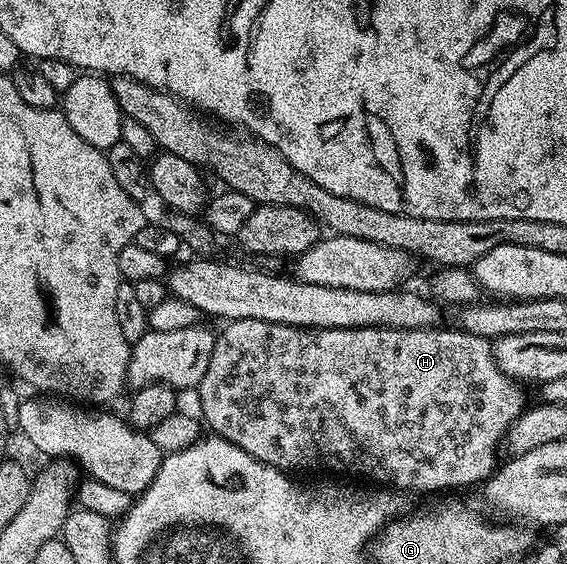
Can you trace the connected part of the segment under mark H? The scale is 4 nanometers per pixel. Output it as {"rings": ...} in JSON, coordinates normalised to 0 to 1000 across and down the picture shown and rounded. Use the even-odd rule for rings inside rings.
{"rings":[[[414,566],[395,574],[397,580],[388,589],[381,589],[376,605],[376,624],[372,640],[365,647],[365,661],[358,661],[358,676],[346,686],[351,697],[351,711],[358,711],[358,732],[354,743],[377,764],[384,780],[422,789],[429,803],[443,803],[457,817],[471,824],[489,828],[494,835],[504,839],[522,837],[522,828],[575,828],[580,835],[603,835],[608,842],[638,842],[644,851],[658,860],[677,860],[686,867],[702,867],[700,863],[718,863],[725,871],[771,871],[776,863],[824,863],[831,856],[847,858],[862,848],[880,826],[877,814],[877,791],[885,791],[887,780],[898,762],[898,755],[919,738],[919,730],[928,727],[926,693],[917,677],[899,665],[891,665],[884,649],[877,645],[877,637],[869,629],[869,608],[861,601],[832,594],[827,587],[801,583],[801,587],[778,587],[776,578],[769,580],[734,580],[732,583],[704,583],[702,580],[515,580],[497,573],[473,573],[471,569],[450,569],[448,566]]]}

